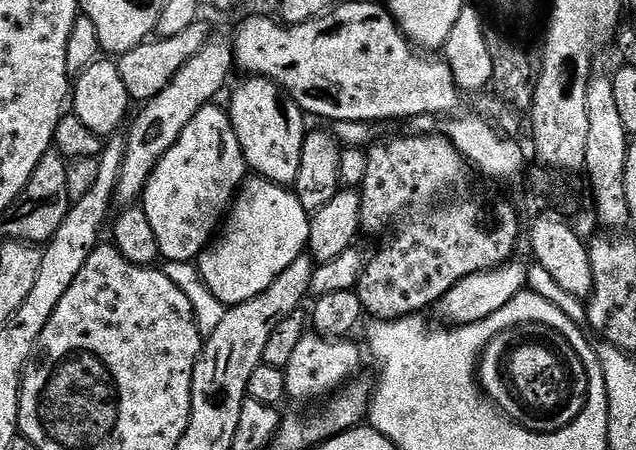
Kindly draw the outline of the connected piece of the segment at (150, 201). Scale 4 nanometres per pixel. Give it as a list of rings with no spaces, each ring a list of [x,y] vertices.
[[[214,103],[208,104],[203,110],[199,110],[199,114],[195,114],[195,118],[191,118],[191,122],[187,122],[175,146],[171,146],[171,150],[163,154],[151,178],[145,183],[143,207],[147,219],[151,222],[151,231],[155,233],[155,242],[159,242],[160,259],[165,262],[196,261],[202,250],[214,239],[246,175],[247,165],[243,158],[243,150],[239,146],[239,138],[235,138],[235,130],[233,123],[229,121],[228,111]]]

